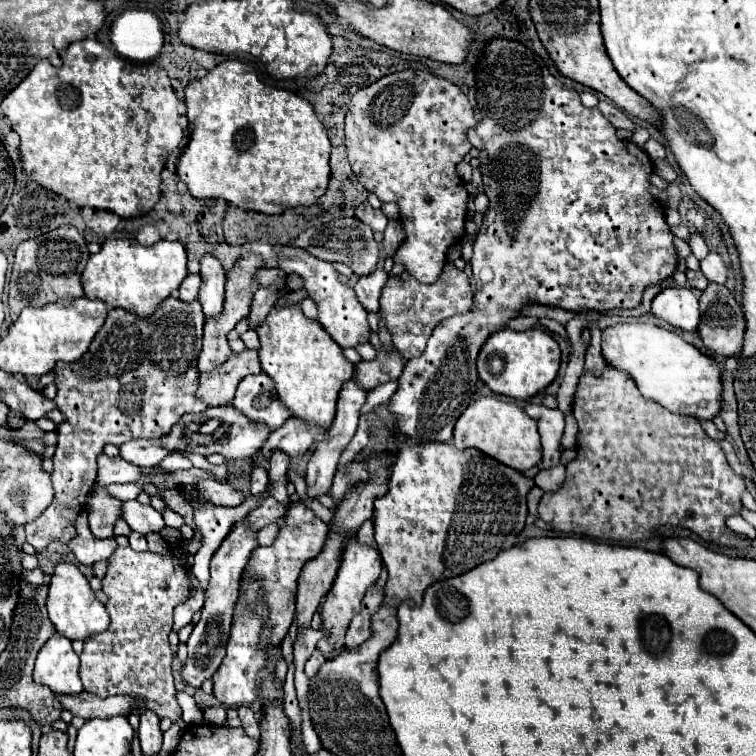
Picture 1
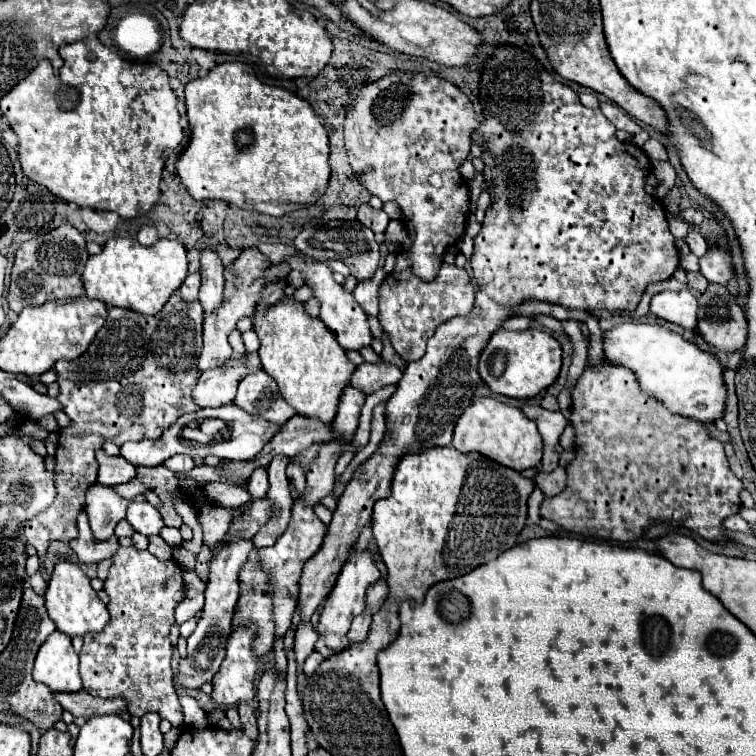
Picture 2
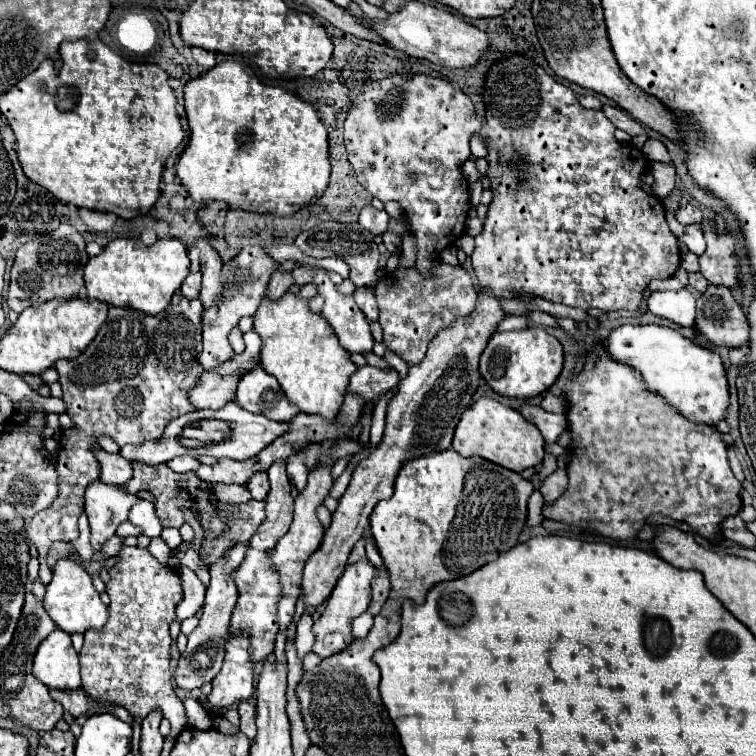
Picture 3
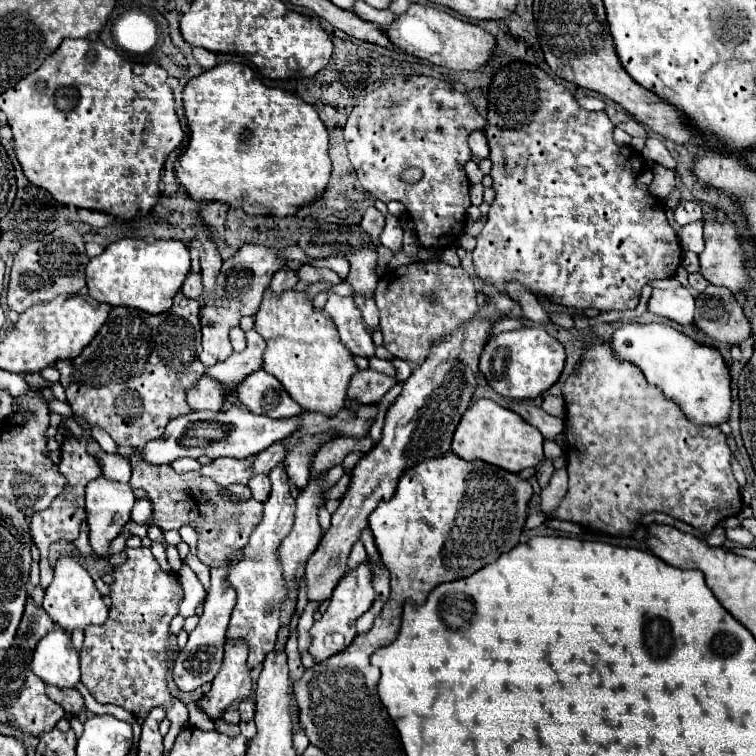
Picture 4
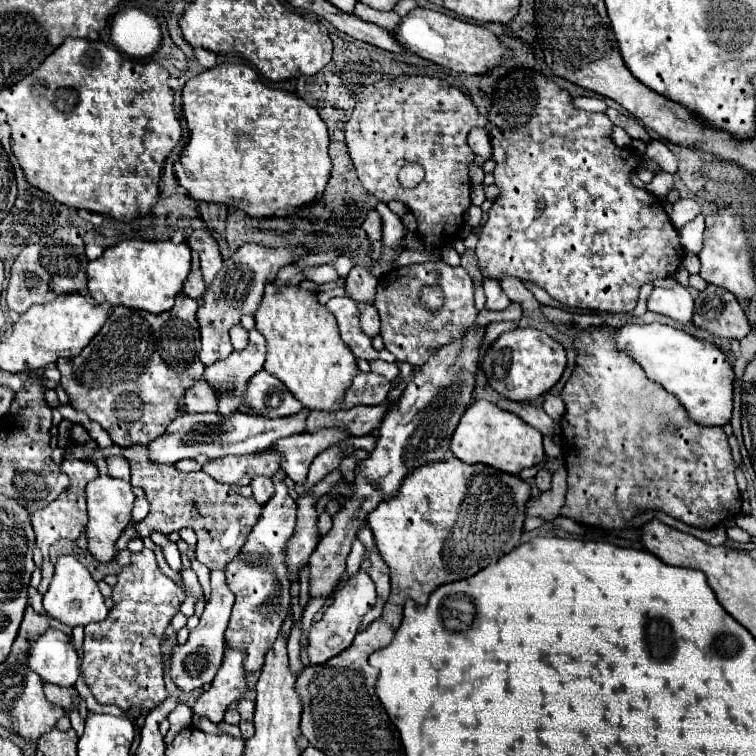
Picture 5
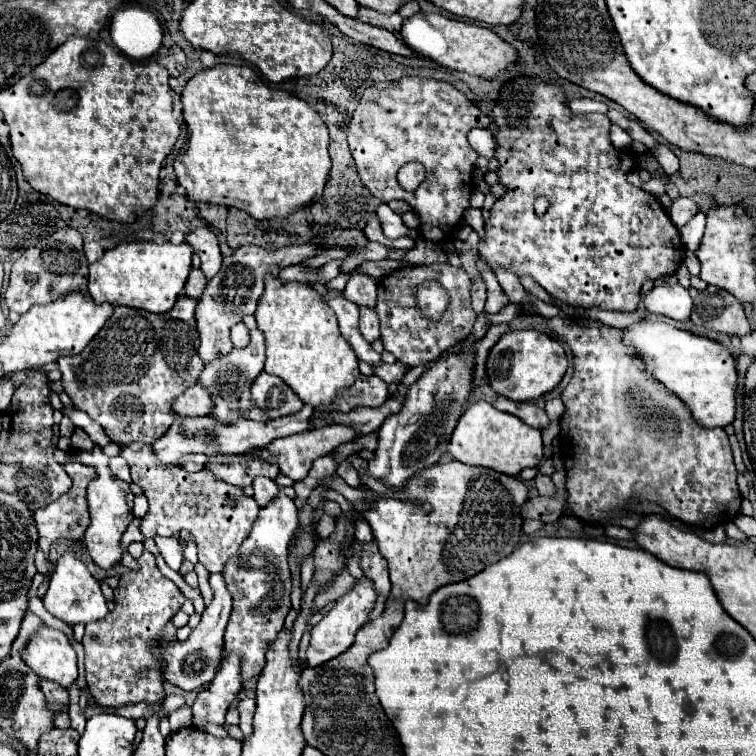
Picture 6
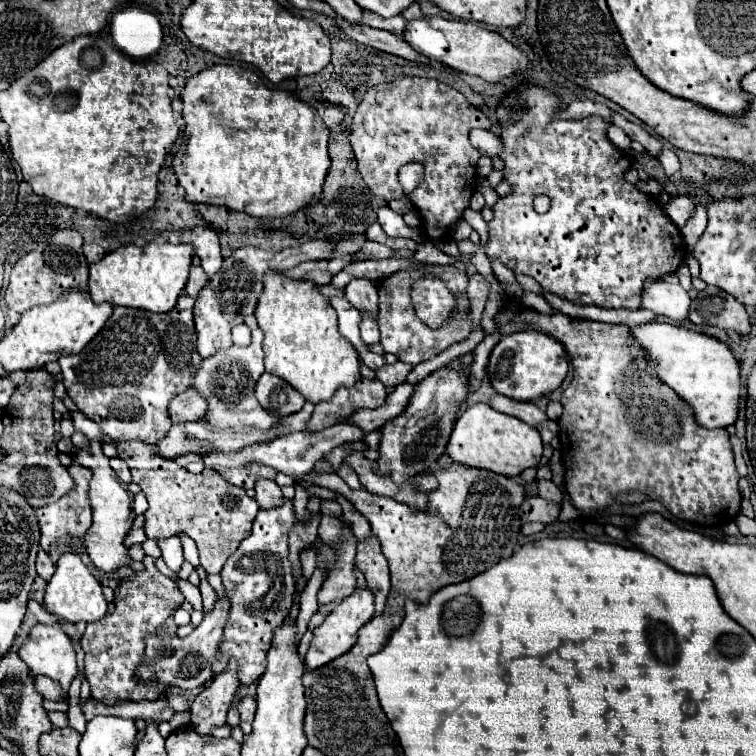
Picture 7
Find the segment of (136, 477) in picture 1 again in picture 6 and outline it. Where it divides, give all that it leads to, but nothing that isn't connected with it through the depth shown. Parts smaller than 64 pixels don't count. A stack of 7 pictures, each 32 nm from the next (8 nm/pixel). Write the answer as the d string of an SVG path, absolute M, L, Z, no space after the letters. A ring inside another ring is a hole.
M122 456L110 458L110 470L112 470L112 474L116 478L120 478L124 482L130 482L130 468L128 468L128 464L126 464L126 460Z

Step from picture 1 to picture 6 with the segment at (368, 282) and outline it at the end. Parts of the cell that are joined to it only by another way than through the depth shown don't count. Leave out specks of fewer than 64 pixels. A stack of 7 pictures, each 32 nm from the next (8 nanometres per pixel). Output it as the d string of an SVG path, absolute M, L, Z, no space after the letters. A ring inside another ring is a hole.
M360 306L360 332L364 338L368 338L368 342L374 342L376 338L380 338L380 326L378 324L380 322L378 322L374 308Z

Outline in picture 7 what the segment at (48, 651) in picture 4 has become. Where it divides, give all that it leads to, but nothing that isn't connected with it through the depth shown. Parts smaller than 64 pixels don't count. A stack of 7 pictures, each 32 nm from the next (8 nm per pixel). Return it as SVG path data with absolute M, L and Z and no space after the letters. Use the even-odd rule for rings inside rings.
M38 624L22 644L18 656L34 674L60 682L65 694L68 693L70 682L78 674L76 652L70 638L60 628Z

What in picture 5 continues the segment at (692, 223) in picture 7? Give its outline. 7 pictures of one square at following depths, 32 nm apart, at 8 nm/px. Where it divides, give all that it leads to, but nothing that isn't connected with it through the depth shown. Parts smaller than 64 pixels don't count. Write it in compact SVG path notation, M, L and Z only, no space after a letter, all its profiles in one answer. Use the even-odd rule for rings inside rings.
M698 216L696 220L692 220L680 228L682 246L686 250L698 254L702 250L702 232L704 232L704 216Z

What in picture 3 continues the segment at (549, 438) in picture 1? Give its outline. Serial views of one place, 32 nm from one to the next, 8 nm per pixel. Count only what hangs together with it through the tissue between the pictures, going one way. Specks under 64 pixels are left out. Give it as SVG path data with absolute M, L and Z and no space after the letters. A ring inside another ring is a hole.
M522 404L518 410L520 410L520 414L522 414L526 420L530 420L530 422L534 422L534 424L538 426L538 430L542 432L542 438L544 438L546 444L556 444L558 436L560 436L560 434L566 430L566 426L568 426L568 422L566 422L566 418L564 418L562 414L546 412L546 410L540 408L540 406ZM544 454L544 460L542 460L542 468L538 472L540 478L546 478L548 474L552 474L556 470L556 456L554 454Z

